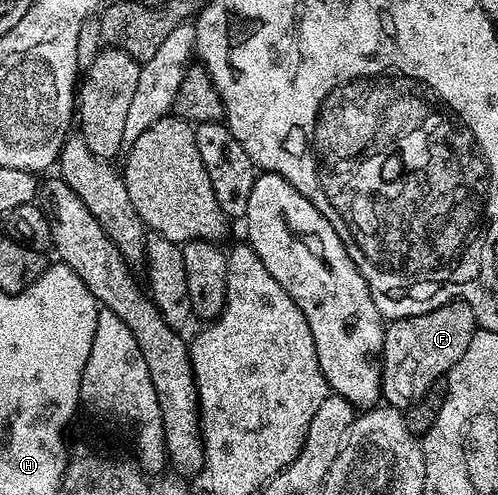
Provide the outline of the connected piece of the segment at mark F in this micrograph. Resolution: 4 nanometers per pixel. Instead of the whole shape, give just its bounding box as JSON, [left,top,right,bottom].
[380,300,478,410]

